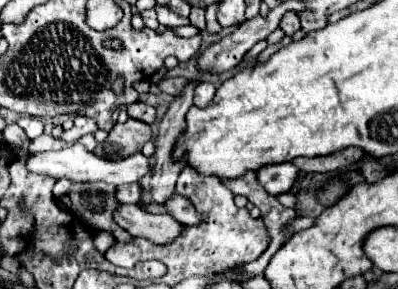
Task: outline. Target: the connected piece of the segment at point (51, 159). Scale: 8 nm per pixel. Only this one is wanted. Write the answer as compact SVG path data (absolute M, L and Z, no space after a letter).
M72 144L60 152L38 152L34 156L28 158L28 170L30 172L46 172L50 176L56 176L56 178L70 178L72 182L108 182L112 186L118 186L118 184L128 184L128 182L138 182L148 168L148 158L140 152L140 154L132 154L132 158L126 158L126 160L118 160L118 162L112 162L112 160L104 160L104 158L98 158L94 152L88 152L82 144Z

